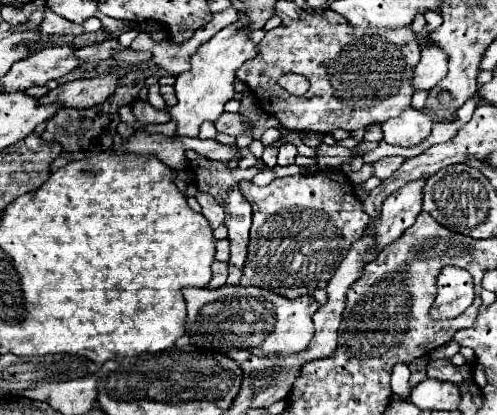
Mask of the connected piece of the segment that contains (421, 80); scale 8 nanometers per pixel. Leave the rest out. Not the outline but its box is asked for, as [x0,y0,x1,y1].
[414,26,448,90]

